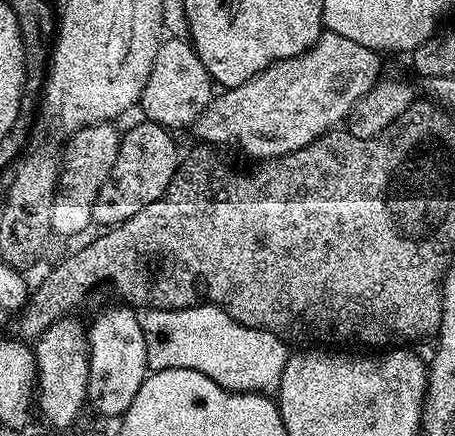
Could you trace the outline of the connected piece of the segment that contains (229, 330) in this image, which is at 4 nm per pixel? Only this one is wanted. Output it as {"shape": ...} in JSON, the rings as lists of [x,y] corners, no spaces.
{"shape":[[[201,305],[199,307],[187,307],[186,309],[182,309],[181,311],[162,311],[159,309],[148,309],[148,312],[143,312],[142,322],[144,325],[144,336],[146,337],[146,361],[148,362],[149,372],[153,371],[161,371],[162,369],[194,369],[198,373],[202,373],[206,377],[210,377],[214,380],[218,385],[222,385],[226,388],[227,391],[255,391],[257,393],[272,393],[277,390],[280,386],[280,378],[282,377],[282,369],[286,369],[286,361],[288,360],[290,354],[289,344],[285,343],[283,339],[279,339],[277,335],[274,333],[270,333],[269,331],[263,331],[263,329],[254,329],[253,327],[247,327],[246,325],[242,325],[238,321],[234,321],[222,310],[221,307],[213,307],[211,305]]]}

